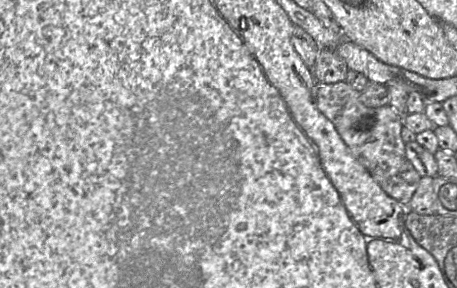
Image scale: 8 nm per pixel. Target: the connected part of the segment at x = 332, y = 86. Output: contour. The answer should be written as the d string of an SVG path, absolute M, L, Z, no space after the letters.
M319 83L314 86L314 97L318 110L334 125L350 153L370 173L379 186L390 197L408 206L421 176L405 154L401 138L404 127L403 115L390 105L370 108L359 100L360 92L349 83Z

